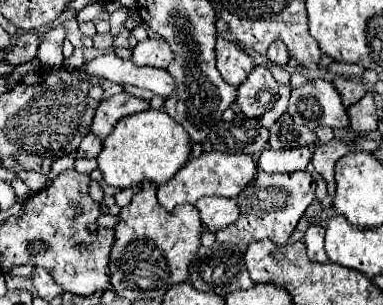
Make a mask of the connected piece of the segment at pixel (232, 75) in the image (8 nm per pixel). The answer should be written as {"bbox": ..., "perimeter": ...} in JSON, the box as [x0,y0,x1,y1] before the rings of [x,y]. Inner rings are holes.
{"bbox":[217,38,255,86],"perimeter":[[[217,38],[217,70],[221,74],[221,78],[231,84],[231,86],[239,86],[241,82],[247,80],[247,76],[251,74],[251,70],[255,68],[253,58],[243,52],[237,44],[225,40],[225,38]]]}

